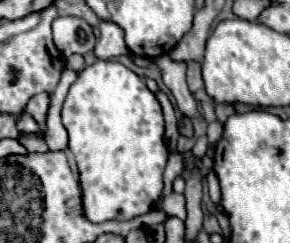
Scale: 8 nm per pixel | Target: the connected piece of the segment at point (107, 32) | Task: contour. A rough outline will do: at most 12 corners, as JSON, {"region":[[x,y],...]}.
{"region":[[100,20],[96,56],[106,60],[128,54],[124,32]]}

